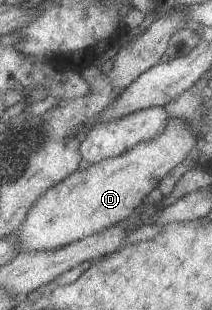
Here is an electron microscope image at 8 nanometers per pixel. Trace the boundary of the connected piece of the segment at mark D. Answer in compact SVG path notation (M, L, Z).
M168 116L166 128L155 139L134 145L122 156L110 157L89 168L75 171L66 180L50 188L48 193L44 193L30 209L24 225L16 230L20 252L60 249L114 224L120 224L195 147L196 129L190 127L184 119Z

